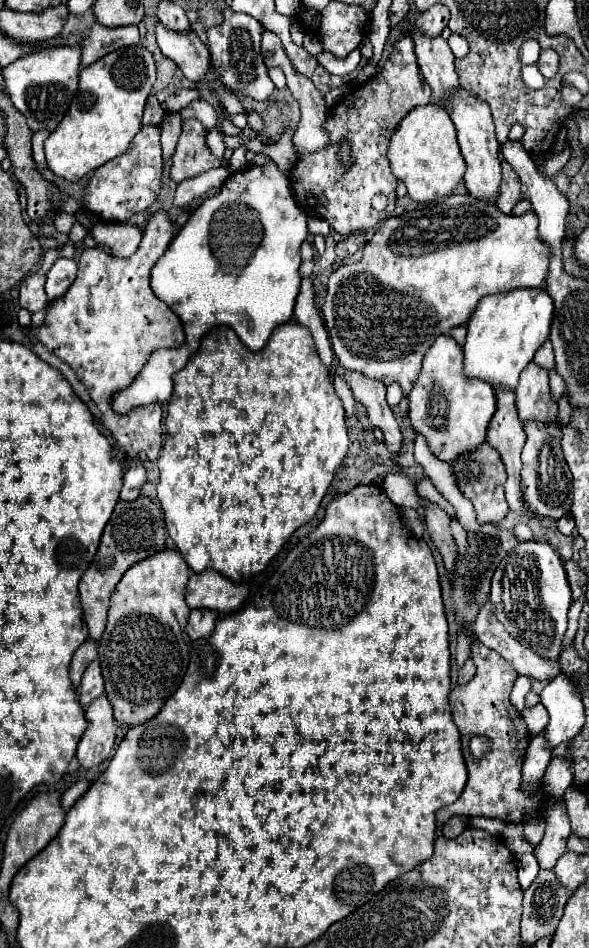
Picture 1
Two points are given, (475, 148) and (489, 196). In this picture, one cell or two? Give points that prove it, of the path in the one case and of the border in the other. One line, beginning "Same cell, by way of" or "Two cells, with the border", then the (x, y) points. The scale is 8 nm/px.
Same cell, by way of (488, 162)

